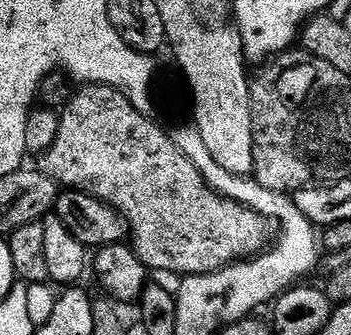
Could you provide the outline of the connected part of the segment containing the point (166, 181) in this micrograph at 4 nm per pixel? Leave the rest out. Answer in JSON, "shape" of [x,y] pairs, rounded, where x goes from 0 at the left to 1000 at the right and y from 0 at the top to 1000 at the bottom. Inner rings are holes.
{"shape":[[[245,254],[231,266],[214,269],[197,301],[191,301],[188,316],[174,325],[165,361],[171,367],[171,397],[160,397],[160,421],[148,421],[148,445],[128,451],[105,478],[105,507],[123,510],[151,546],[165,549],[168,561],[239,570],[251,582],[271,582],[276,594],[291,594],[305,612],[336,627],[339,642],[348,645],[356,687],[365,693],[368,734],[379,740],[396,779],[430,812],[487,809],[490,818],[507,821],[504,827],[578,821],[581,815],[604,815],[607,809],[652,797],[670,779],[721,773],[726,761],[744,761],[769,734],[775,722],[775,678],[764,657],[735,639],[735,633],[724,633],[718,621],[707,621],[670,597],[644,594],[601,564],[547,481],[501,436],[493,412],[481,400],[470,403],[436,367],[442,358],[430,346],[390,331],[370,307],[370,296],[339,263]]]}

